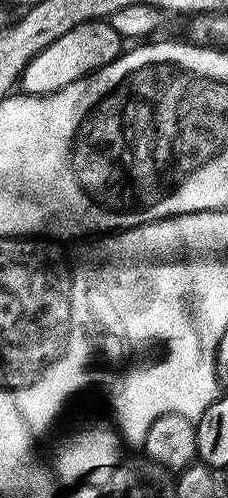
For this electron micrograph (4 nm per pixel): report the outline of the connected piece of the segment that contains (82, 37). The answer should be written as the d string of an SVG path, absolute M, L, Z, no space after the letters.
M107 21L84 23L71 33L63 33L57 41L47 45L30 63L19 77L19 87L26 95L52 95L54 91L62 91L67 85L84 79L86 75L106 67L121 58L123 40L119 33Z

